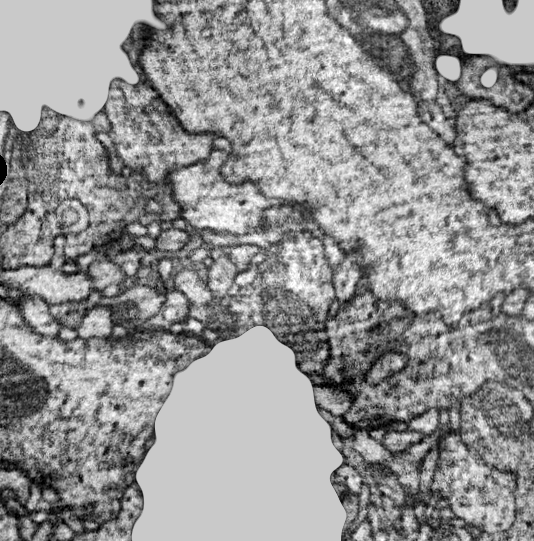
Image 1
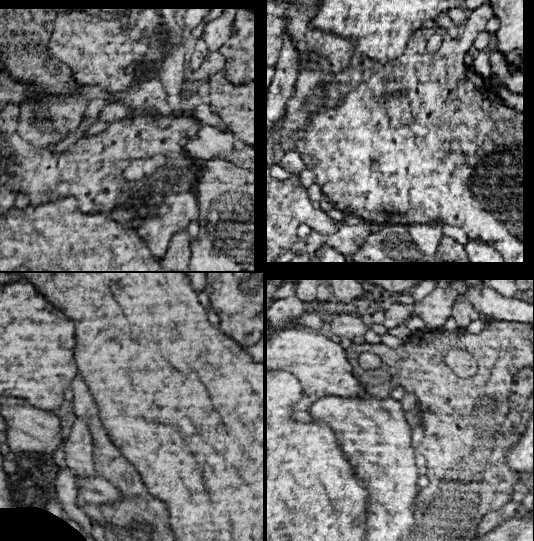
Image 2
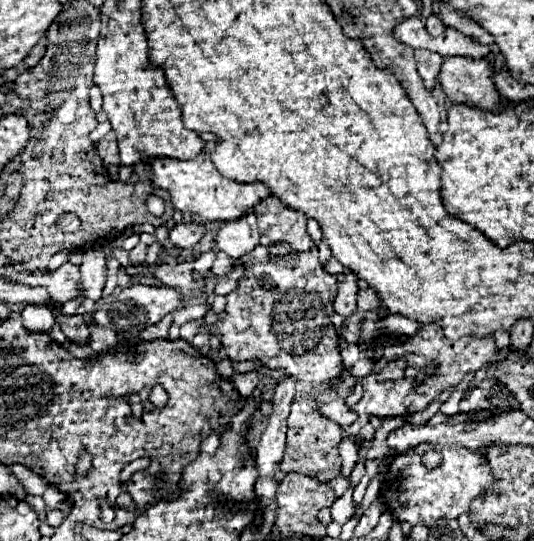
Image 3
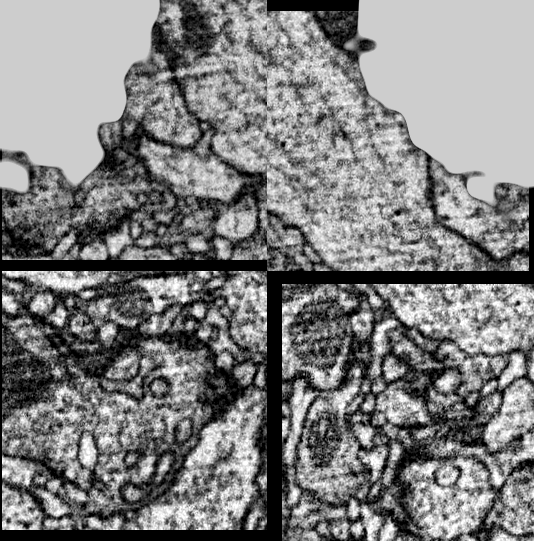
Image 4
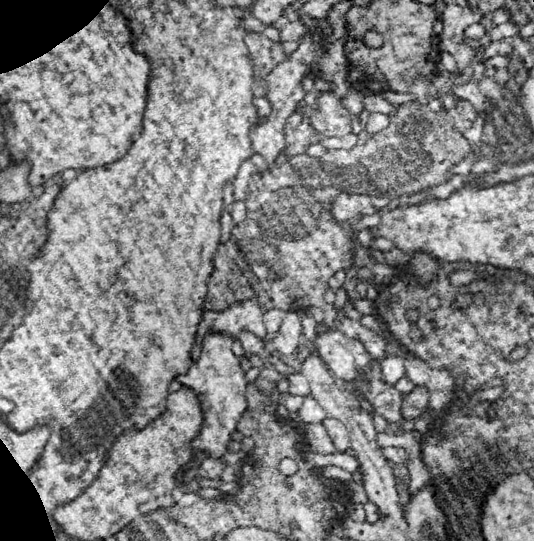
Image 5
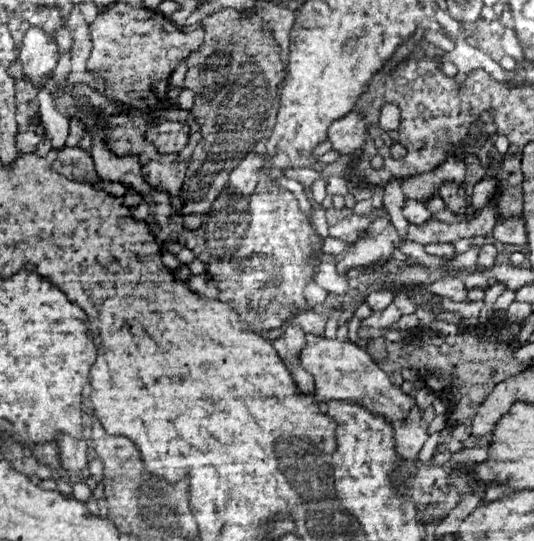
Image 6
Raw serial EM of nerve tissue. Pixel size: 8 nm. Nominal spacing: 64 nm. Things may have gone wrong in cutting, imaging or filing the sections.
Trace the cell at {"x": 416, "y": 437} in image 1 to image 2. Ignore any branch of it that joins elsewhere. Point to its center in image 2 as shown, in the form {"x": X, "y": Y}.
{"x": 148, "y": 94}

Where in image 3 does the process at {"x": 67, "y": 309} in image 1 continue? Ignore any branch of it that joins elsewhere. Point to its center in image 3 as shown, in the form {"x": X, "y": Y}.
{"x": 75, "y": 328}

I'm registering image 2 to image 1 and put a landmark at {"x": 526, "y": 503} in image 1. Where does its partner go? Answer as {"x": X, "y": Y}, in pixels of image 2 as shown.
{"x": 38, "y": 32}

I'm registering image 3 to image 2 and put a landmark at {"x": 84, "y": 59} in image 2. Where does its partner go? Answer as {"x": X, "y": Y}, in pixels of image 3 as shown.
{"x": 466, "y": 464}

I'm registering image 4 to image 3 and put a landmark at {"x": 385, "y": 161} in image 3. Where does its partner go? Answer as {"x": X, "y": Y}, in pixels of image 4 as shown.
{"x": 380, "y": 171}

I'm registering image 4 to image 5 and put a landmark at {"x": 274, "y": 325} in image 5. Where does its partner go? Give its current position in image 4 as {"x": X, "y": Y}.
{"x": 216, "y": 243}

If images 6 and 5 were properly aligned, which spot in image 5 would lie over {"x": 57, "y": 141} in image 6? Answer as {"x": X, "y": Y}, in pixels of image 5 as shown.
{"x": 276, "y": 24}

